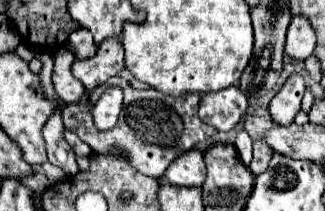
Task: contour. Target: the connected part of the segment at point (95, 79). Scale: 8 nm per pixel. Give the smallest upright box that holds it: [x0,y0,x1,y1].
[71,37,123,91]

